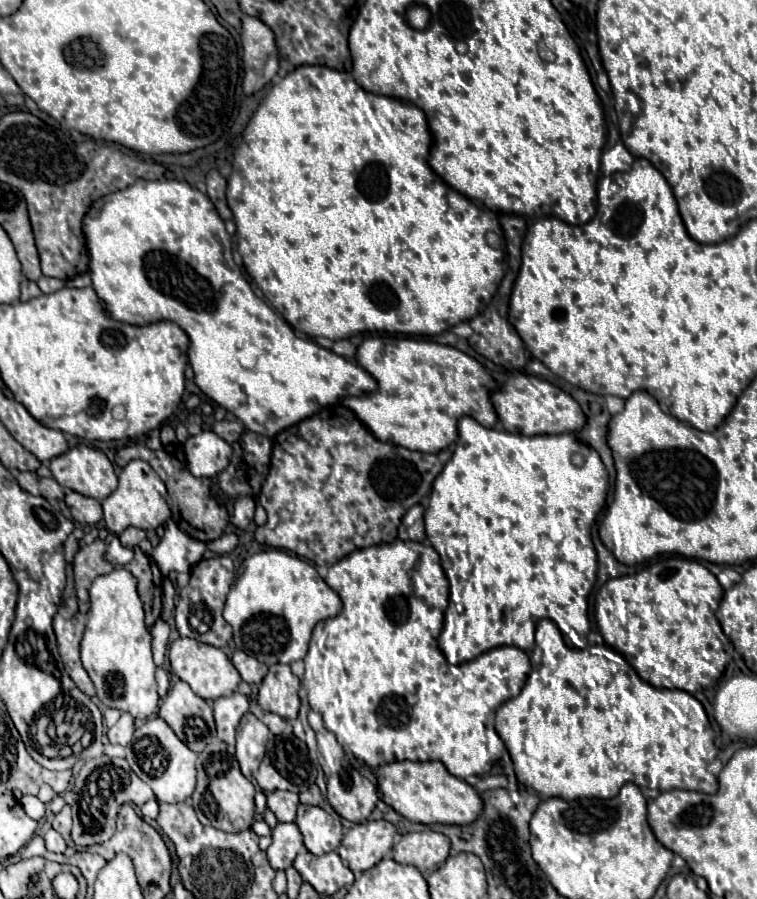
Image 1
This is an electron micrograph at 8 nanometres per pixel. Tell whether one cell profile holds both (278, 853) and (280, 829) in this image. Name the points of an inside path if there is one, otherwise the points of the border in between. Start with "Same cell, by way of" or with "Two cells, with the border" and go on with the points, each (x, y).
Same cell, by way of (278, 841)

